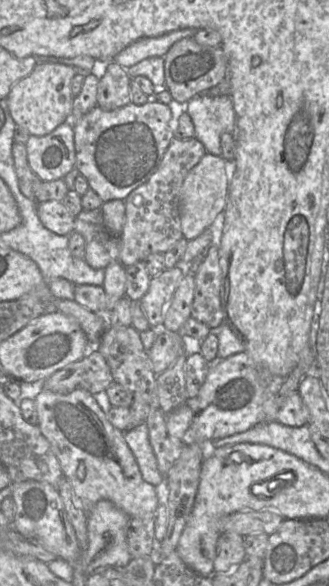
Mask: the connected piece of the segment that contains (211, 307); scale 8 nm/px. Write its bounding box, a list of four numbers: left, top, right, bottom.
[191,243,224,330]

